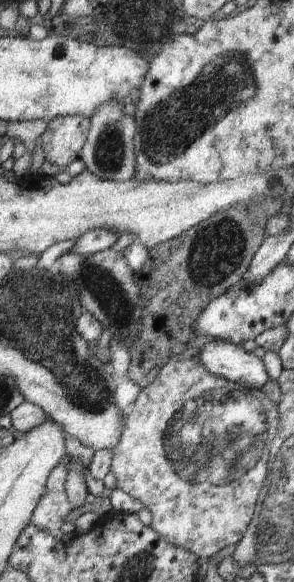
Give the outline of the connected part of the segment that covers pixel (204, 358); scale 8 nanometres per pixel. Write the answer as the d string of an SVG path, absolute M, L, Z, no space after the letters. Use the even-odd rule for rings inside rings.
M223 340L210 341L200 349L197 357L212 375L243 384L247 389L260 390L260 387L271 384L262 359L245 351L242 345Z

